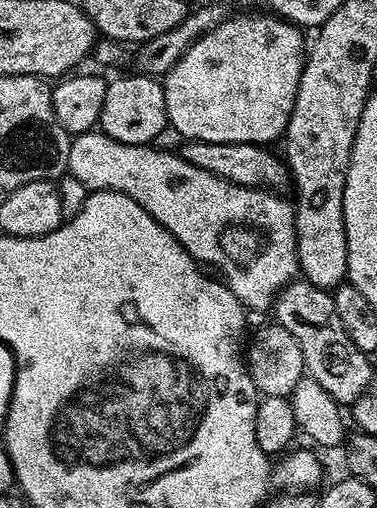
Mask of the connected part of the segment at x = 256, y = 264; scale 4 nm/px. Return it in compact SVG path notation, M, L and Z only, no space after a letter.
M101 129L94 131L86 131L80 135L74 136L69 145L69 161L67 169L70 175L77 177L77 181L81 181L81 185L87 187L88 192L92 191L120 191L129 197L133 197L133 201L137 201L137 205L141 205L141 209L145 209L145 213L152 215L161 226L173 233L173 237L185 250L191 254L192 260L198 261L200 264L207 265L212 263L217 270L220 271L222 278L227 284L232 293L234 293L241 302L244 308L270 308L274 304L276 295L296 278L299 271L299 258L295 252L295 208L290 198L282 199L282 194L276 193L270 189L260 189L258 187L242 187L236 183L230 183L228 179L217 177L213 173L209 173L205 169L197 169L193 165L189 165L183 159L180 159L178 154L167 151L154 151L156 148L151 145L125 145L121 141L113 141L113 137L109 137Z

